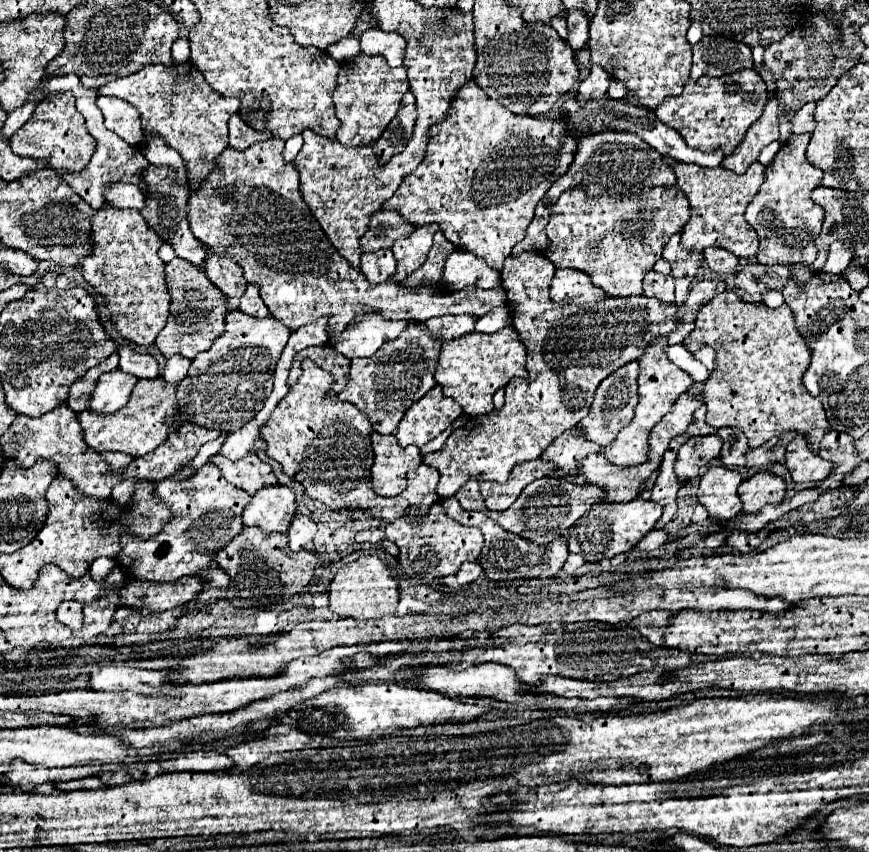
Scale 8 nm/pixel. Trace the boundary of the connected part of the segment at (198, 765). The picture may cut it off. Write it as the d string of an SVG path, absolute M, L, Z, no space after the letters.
M200 750L200 752L182 752L172 760L148 762L146 772L148 776L160 772L220 772L232 766L234 762L226 754L218 754L214 750Z

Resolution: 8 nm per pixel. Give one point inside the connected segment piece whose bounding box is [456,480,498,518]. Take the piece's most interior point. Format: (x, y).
(469, 496)

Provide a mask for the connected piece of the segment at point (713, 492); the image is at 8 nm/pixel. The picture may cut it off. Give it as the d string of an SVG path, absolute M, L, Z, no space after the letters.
M710 466L698 486L698 502L708 510L712 520L726 522L742 512L738 486L742 476L722 466Z

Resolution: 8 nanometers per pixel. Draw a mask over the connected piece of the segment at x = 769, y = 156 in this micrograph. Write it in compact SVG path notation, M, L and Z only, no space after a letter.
M772 142L772 144L768 144L762 152L760 152L760 158L758 158L758 162L762 164L762 166L768 166L772 160L774 160L774 156L776 156L776 152L780 150L780 142Z

